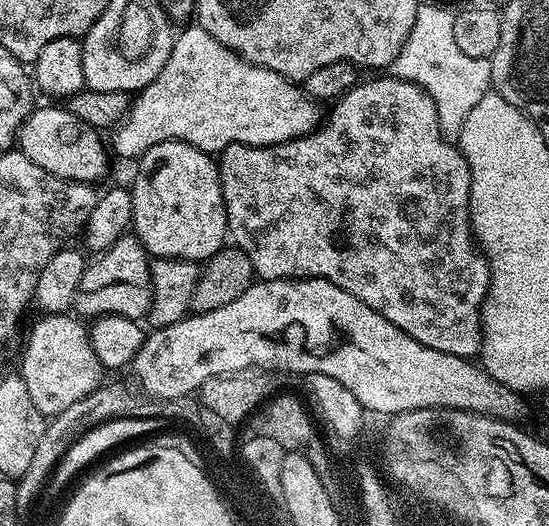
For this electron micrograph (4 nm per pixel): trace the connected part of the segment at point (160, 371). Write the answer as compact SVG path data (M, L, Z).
M301 277L290 281L256 280L233 303L208 313L192 312L164 329L152 328L129 366L129 373L139 380L138 388L148 398L175 401L194 394L213 375L225 375L242 369L277 369L280 373L306 375L320 373L337 379L357 398L368 413L408 413L418 409L460 409L483 413L501 421L518 422L524 398L493 379L487 370L466 357L433 351L417 343L401 327L389 323L373 307L361 303L349 291L329 283L324 277Z

